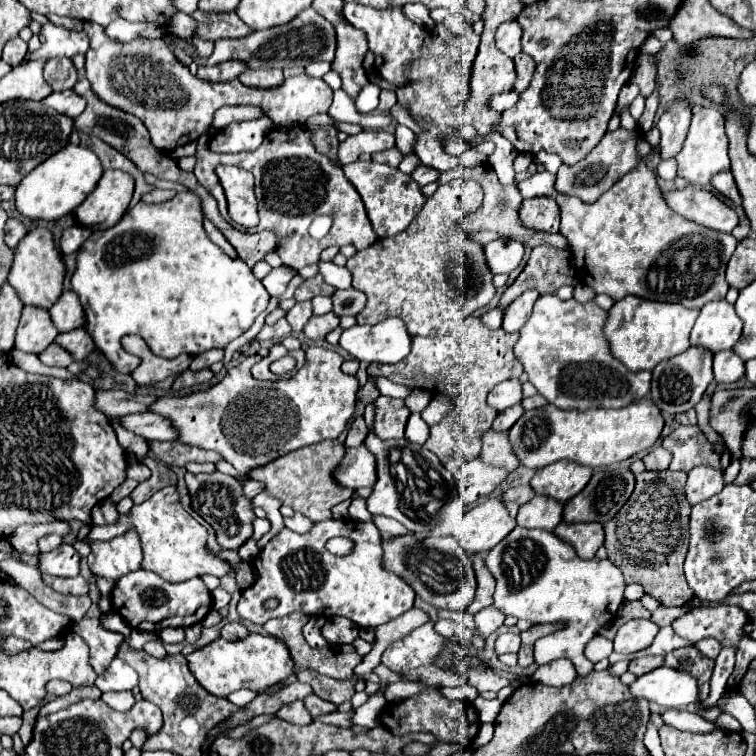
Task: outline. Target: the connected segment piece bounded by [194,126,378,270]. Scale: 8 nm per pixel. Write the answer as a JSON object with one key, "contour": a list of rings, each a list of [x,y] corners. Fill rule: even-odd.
{"contour":[[[276,126],[268,132],[264,142],[256,150],[240,152],[240,154],[212,152],[208,146],[210,136],[200,136],[200,140],[196,142],[198,142],[198,148],[196,148],[194,176],[216,198],[222,218],[228,220],[228,210],[226,210],[224,190],[220,188],[218,176],[214,172],[216,166],[234,164],[254,174],[260,222],[258,222],[258,228],[254,228],[252,232],[258,232],[258,230],[280,232],[284,240],[280,240],[276,252],[286,266],[298,270],[308,264],[316,264],[320,260],[320,252],[328,246],[352,244],[356,246],[356,250],[364,250],[370,244],[374,244],[374,240],[378,238],[366,216],[366,208],[354,184],[346,180],[342,166],[336,166],[328,156],[316,152],[306,126]],[[320,214],[334,216],[332,228],[322,240],[314,240],[308,234],[308,228],[312,220]]]}

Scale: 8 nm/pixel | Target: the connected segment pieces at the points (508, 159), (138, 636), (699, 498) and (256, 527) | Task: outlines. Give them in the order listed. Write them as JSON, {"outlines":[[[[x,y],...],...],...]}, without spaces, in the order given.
{"outlines":[[[[498,132],[488,136],[478,135],[478,140],[479,142],[490,140],[495,143],[494,156],[488,158],[489,165],[492,166],[502,184],[514,184],[516,173],[513,169],[513,160],[516,157],[516,150],[512,144]]],[[[132,630],[130,638],[128,638],[128,644],[130,644],[132,648],[136,648],[136,650],[142,650],[142,646],[144,646],[146,642],[150,642],[152,638],[154,638],[154,634],[148,634],[148,632],[136,632],[136,630]]],[[[698,466],[688,472],[684,492],[686,492],[688,502],[694,506],[698,502],[704,502],[704,500],[716,496],[722,488],[724,488],[724,482],[722,482],[720,470],[708,468],[708,466]]],[[[256,518],[253,522],[253,535],[252,537],[258,541],[260,540],[264,535],[266,535],[271,528],[270,521],[265,518]]]]}

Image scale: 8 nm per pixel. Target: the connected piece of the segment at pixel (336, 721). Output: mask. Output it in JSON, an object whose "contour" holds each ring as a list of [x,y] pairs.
{"contour":[[[332,712],[332,714],[328,714],[328,716],[318,716],[318,718],[314,718],[314,720],[320,720],[320,722],[324,722],[324,724],[334,724],[334,726],[344,726],[344,728],[350,728],[352,724],[350,724],[350,718],[352,718],[352,712]]]}

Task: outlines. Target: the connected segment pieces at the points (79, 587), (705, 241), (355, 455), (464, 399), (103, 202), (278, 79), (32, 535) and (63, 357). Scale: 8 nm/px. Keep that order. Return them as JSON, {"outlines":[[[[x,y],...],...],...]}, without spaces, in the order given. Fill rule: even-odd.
{"outlines":[[[[42,574],[42,580],[56,592],[60,594],[74,594],[74,596],[84,596],[88,594],[88,582],[82,576],[76,578],[56,578],[56,576],[46,576]]],[[[642,158],[632,172],[618,180],[612,190],[602,194],[594,204],[560,196],[550,172],[536,172],[526,180],[516,180],[516,188],[522,198],[552,196],[558,202],[562,212],[560,234],[572,244],[578,278],[594,288],[596,294],[608,294],[614,300],[634,294],[646,300],[702,308],[712,300],[724,298],[730,288],[724,280],[724,270],[736,250],[736,238],[698,226],[672,212],[668,204],[664,204],[656,174],[646,168]]],[[[366,446],[346,448],[340,468],[336,468],[336,482],[344,488],[372,488],[376,484],[376,458]]],[[[468,316],[458,322],[444,338],[422,338],[416,336],[412,340],[412,352],[398,364],[370,364],[368,366],[368,382],[358,390],[358,400],[362,404],[374,402],[380,392],[374,384],[374,376],[384,376],[396,384],[408,388],[426,388],[433,394],[444,394],[452,400],[452,410],[434,426],[430,426],[430,435],[424,444],[426,450],[436,454],[444,468],[452,474],[460,470],[460,466],[472,456],[480,454],[482,434],[492,428],[494,410],[488,408],[486,396],[488,392],[510,378],[520,378],[522,364],[516,360],[512,348],[518,340],[516,334],[508,334],[502,328],[493,330],[486,328],[480,318]],[[454,452],[454,454],[452,454]]],[[[106,170],[96,192],[76,208],[76,220],[92,230],[114,226],[126,212],[134,192],[134,178],[122,170]]],[[[272,68],[272,70],[244,70],[238,80],[242,84],[248,84],[248,86],[258,86],[258,88],[274,88],[276,84],[282,84],[284,76],[282,76],[282,70],[280,68]]],[[[50,522],[50,524],[36,524],[36,526],[18,526],[16,532],[10,536],[10,542],[16,550],[24,554],[36,554],[36,540],[46,534],[60,534],[68,536],[70,528],[66,522]]],[[[50,344],[42,354],[40,354],[40,360],[46,364],[46,366],[70,366],[74,362],[72,354],[68,354],[68,350],[64,352],[62,346],[58,344]]]]}

